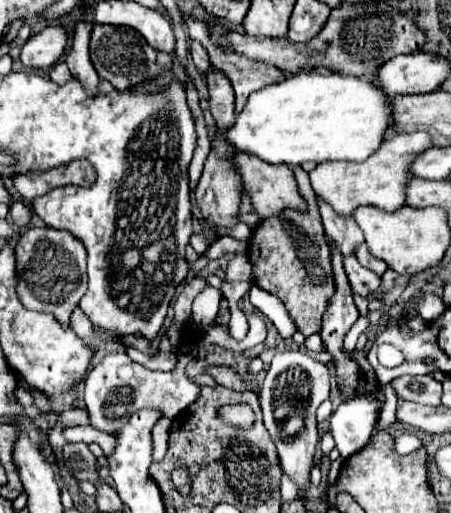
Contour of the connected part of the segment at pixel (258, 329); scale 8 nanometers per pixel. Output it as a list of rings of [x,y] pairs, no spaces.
[[[245,311],[245,317],[247,317],[247,321],[249,321],[249,335],[247,335],[247,339],[241,341],[241,347],[243,347],[243,349],[253,347],[253,345],[265,341],[265,333],[267,333],[267,331],[265,331],[265,323],[263,323],[255,313]]]

